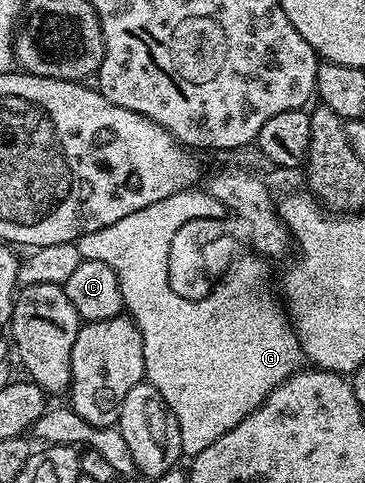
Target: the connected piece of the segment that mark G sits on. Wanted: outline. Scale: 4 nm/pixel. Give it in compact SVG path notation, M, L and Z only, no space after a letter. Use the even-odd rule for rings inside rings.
M187 191L185 193L177 193L176 195L168 195L168 199L160 199L160 203L152 203L148 207L144 207L140 211L132 211L132 215L124 215L124 219L116 219L116 223L112 223L108 227L104 227L100 231L92 231L88 235L78 238L76 248L78 248L78 257L81 260L102 260L116 273L116 279L119 280L120 291L123 293L123 306L131 321L138 326L142 333L142 342L144 343L144 367L146 368L145 380L149 381L152 387L156 387L156 391L160 391L160 395L164 399L164 403L168 403L168 407L172 411L172 415L176 415L176 423L180 427L180 443L182 444L182 452L187 458L193 459L196 455L200 455L200 451L204 451L204 447L209 447L211 443L216 443L216 439L220 439L220 435L224 435L232 427L236 427L236 423L243 421L245 417L252 411L256 411L266 401L266 396L274 390L277 385L284 383L293 373L299 372L304 365L304 354L302 344L298 341L298 333L288 316L287 310L281 304L278 305L270 297L265 297L262 293L257 293L251 287L215 287L210 295L202 295L202 301L190 301L190 292L184 291L184 283L178 283L178 291L172 287L170 281L170 260L168 255L171 254L171 246L176 239L176 231L184 229L184 223L190 225L190 221L196 220L199 223L201 218L213 214L216 208L216 202L209 193L201 191Z

